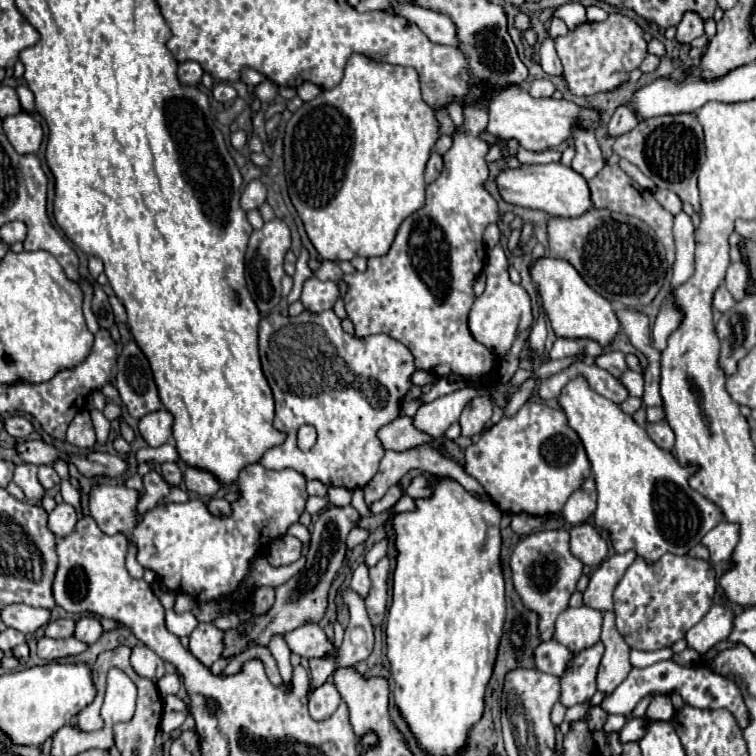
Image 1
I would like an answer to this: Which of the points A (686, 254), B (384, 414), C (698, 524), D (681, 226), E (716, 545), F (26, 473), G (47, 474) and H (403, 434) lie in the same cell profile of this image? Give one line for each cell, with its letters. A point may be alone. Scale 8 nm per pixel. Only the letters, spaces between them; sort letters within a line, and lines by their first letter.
A D
B
C
E
F
G
H

